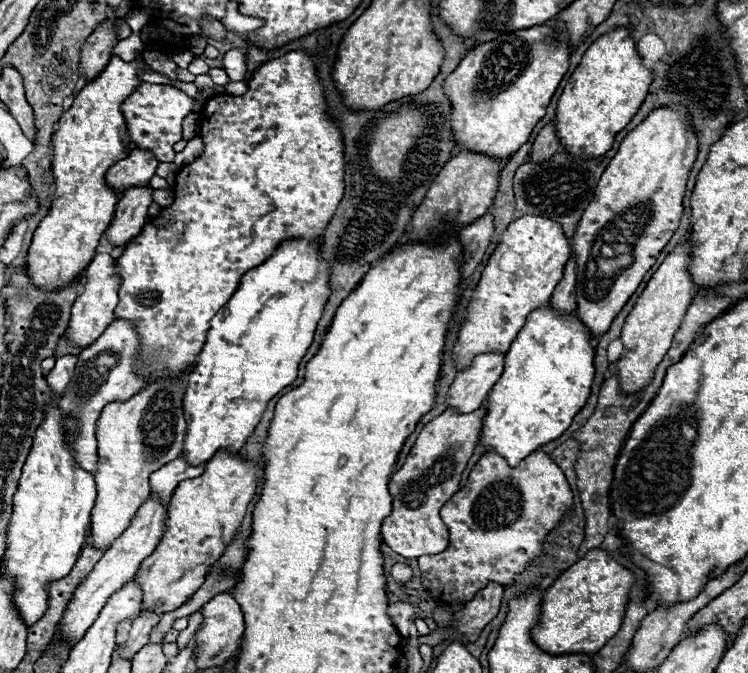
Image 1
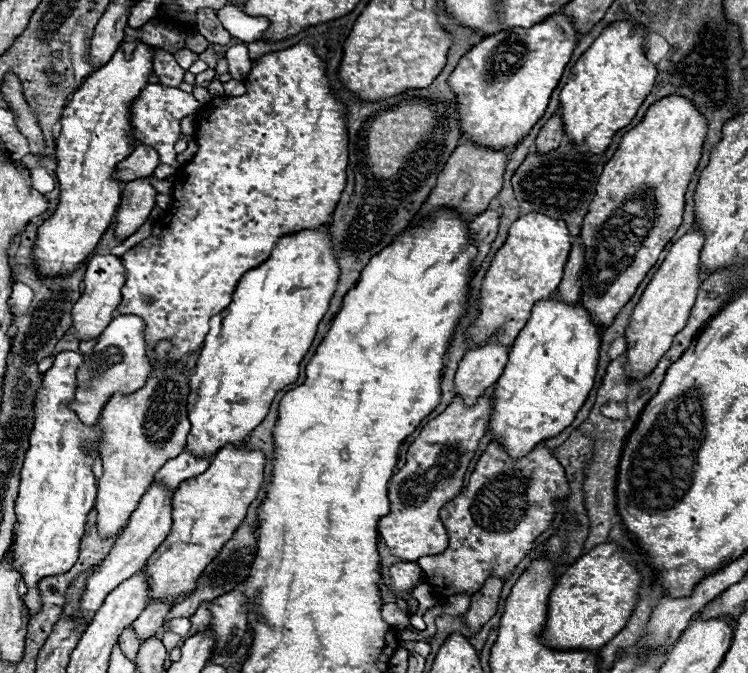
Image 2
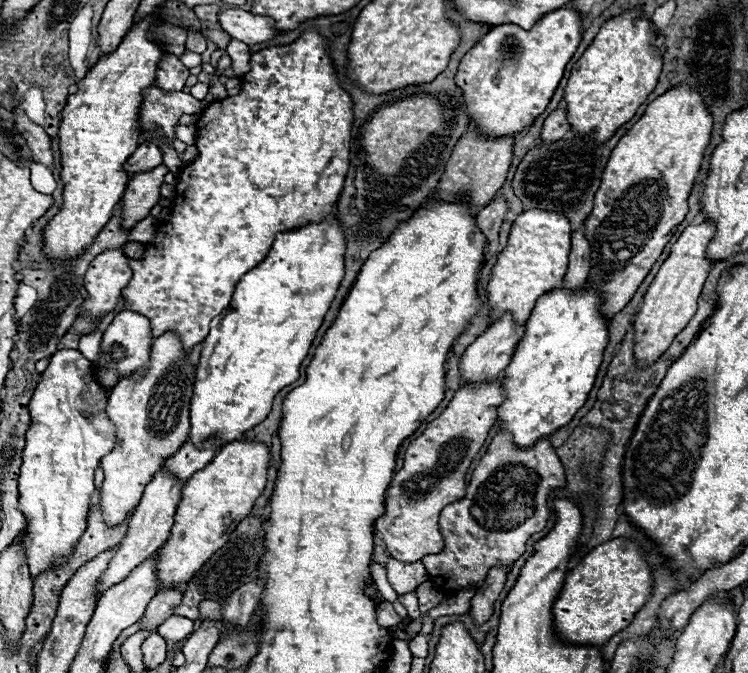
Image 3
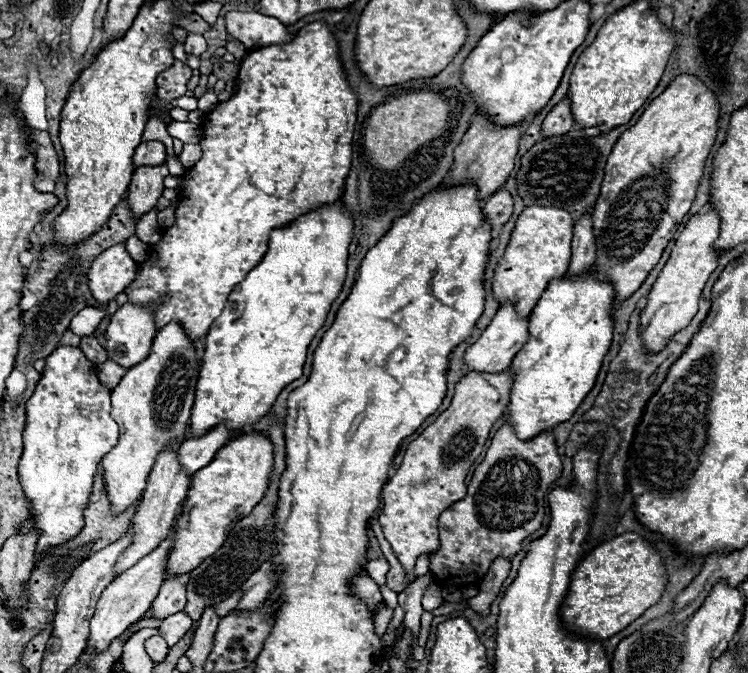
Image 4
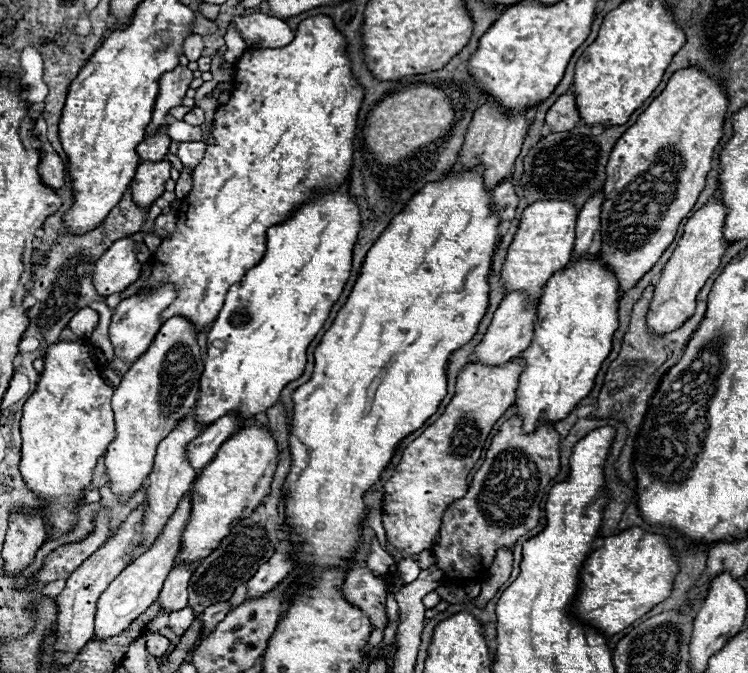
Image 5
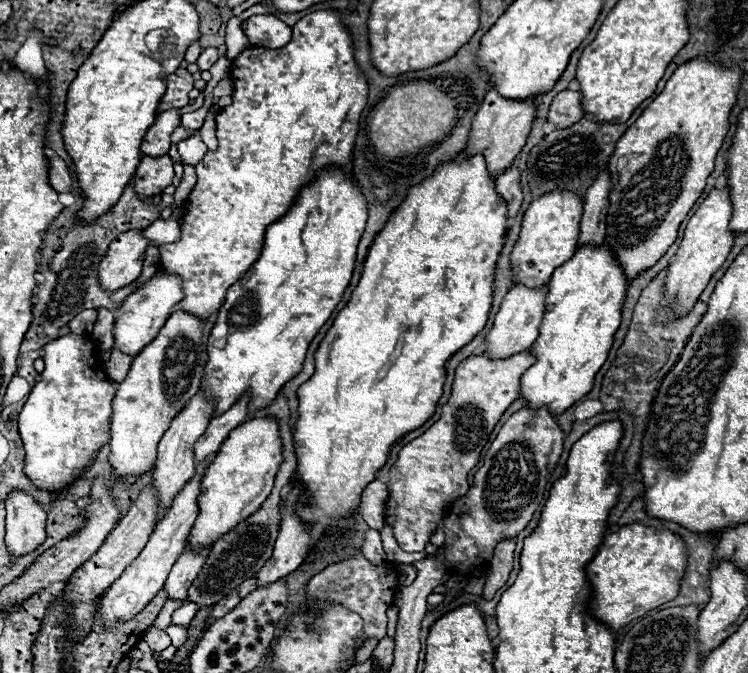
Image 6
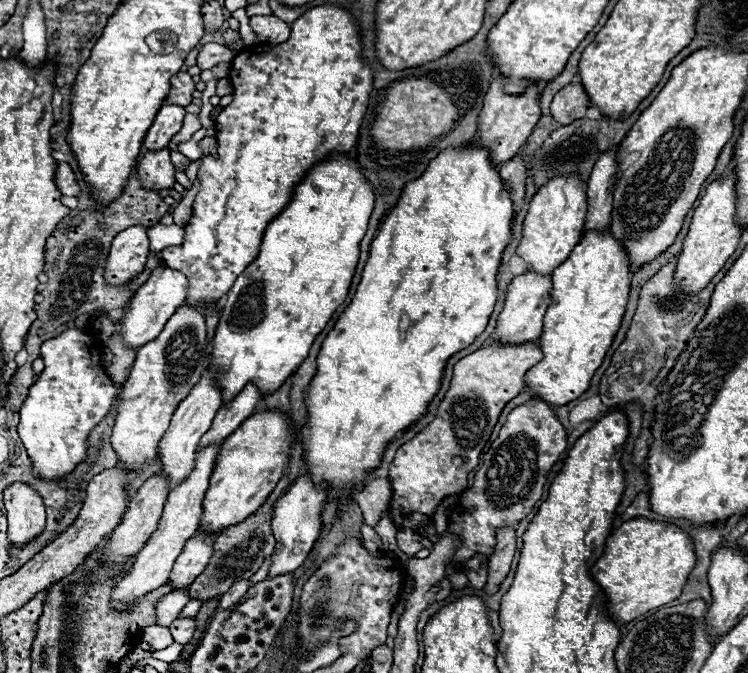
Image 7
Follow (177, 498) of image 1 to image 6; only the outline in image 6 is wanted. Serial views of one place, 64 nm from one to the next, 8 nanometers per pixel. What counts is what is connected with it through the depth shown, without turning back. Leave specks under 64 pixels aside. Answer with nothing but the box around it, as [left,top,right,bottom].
[188,418,284,544]

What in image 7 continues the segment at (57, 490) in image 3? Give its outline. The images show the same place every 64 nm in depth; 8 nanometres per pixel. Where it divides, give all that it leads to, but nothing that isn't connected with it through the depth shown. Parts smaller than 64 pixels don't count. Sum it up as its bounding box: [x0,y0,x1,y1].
[18,326,118,480]

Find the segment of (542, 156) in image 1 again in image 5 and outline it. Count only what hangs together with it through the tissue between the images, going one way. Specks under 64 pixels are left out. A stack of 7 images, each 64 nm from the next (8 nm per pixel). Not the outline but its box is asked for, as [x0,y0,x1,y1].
[546,92,580,132]

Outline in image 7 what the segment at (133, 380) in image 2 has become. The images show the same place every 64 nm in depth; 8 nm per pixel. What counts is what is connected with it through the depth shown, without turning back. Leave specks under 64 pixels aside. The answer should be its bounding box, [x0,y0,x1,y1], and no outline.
[122,266,188,348]

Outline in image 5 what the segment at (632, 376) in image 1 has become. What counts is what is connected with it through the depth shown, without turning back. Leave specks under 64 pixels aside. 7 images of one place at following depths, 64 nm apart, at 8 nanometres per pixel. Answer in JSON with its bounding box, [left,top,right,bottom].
[648,198,730,334]

